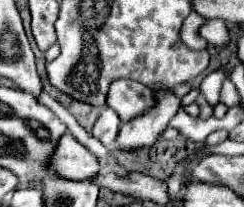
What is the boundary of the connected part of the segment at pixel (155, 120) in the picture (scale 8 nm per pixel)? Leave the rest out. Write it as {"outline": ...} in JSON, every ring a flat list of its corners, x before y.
{"outline":[[156,91,158,103,146,115,138,115,136,119,122,123,120,133,116,137,116,147,122,151,136,151,144,147,152,147,164,129,168,127,170,119,180,109,180,99,176,99,168,91]]}

